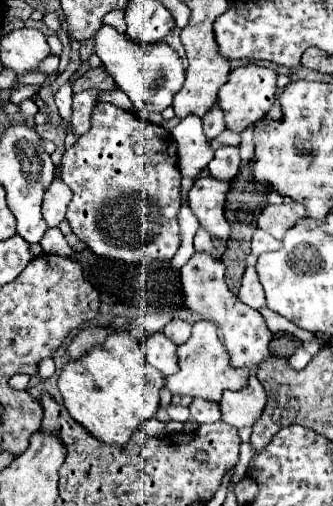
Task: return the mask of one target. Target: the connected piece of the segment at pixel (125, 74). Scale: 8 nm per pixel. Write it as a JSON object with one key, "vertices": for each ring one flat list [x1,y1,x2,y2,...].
{"vertices":[[108,25,100,27,100,31,94,35,94,41,94,53,102,59,108,73,114,77,116,85,134,101,138,111,144,109,162,113,166,107,172,105,176,91,180,91,184,85,184,65,170,45,160,41,156,45,142,49,138,45,132,45,132,41,128,41,124,33,118,33]]}

